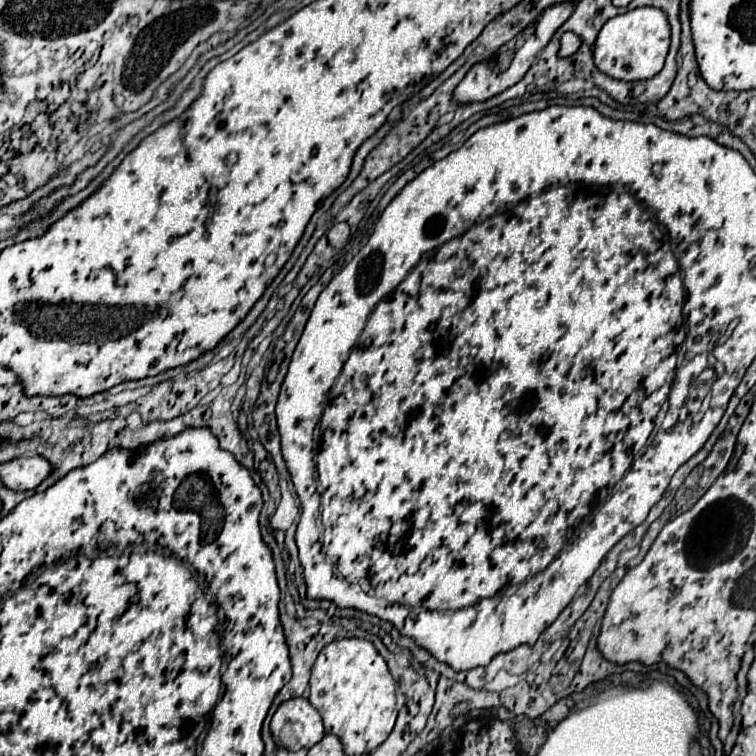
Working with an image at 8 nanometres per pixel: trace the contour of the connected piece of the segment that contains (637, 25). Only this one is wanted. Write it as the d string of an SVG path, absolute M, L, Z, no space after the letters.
M639 7L609 19L595 41L595 65L601 73L619 81L651 79L663 69L669 51L669 21L661 9Z

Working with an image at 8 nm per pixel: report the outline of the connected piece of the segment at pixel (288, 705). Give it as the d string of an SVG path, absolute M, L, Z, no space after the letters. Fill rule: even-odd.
M293 697L279 705L271 719L271 733L275 745L289 751L311 749L325 735L319 711L305 697Z

